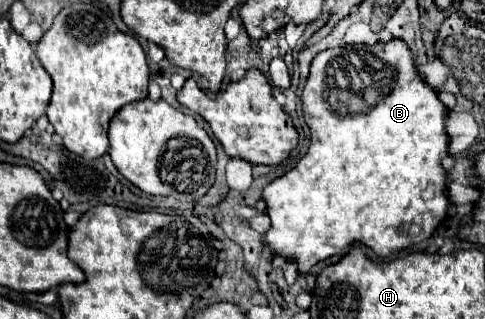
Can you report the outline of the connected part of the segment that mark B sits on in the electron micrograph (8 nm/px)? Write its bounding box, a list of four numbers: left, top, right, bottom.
[263,40,451,274]

